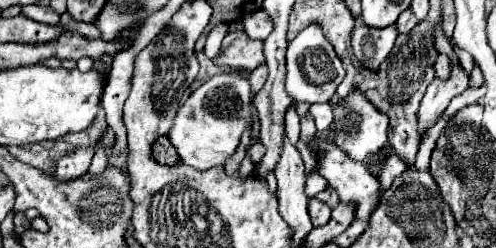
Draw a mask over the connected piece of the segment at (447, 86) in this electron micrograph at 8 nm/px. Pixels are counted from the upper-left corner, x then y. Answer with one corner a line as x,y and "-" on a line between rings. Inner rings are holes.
452,65
452,77
448,81
436,79
432,87
428,87
420,109
418,109
418,133
426,133
446,111
450,105
450,99
454,95
460,95
468,87
468,75
462,71
460,65

